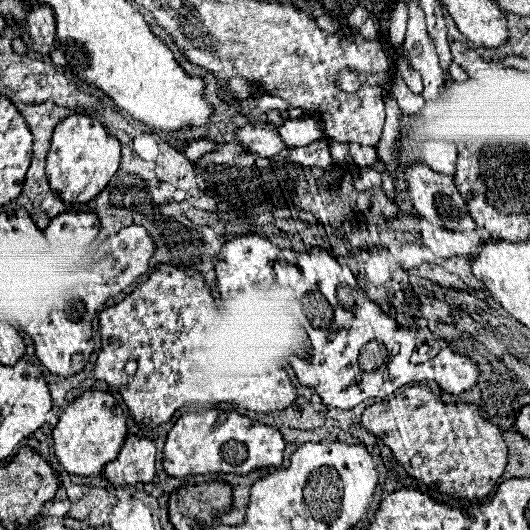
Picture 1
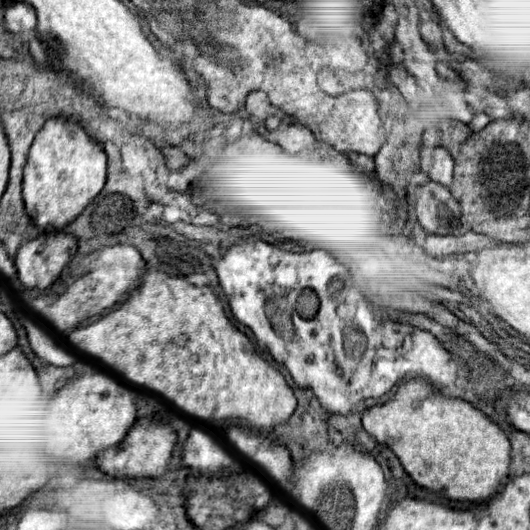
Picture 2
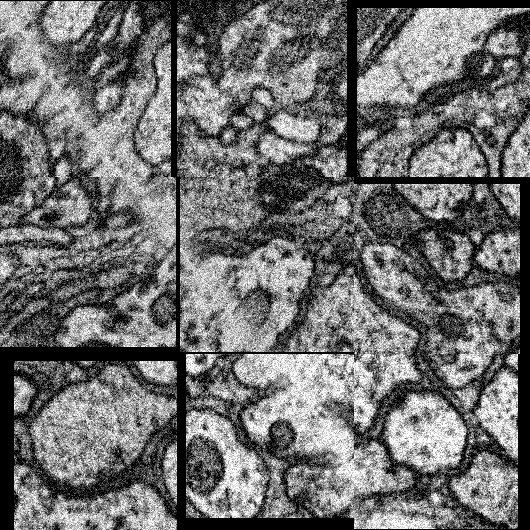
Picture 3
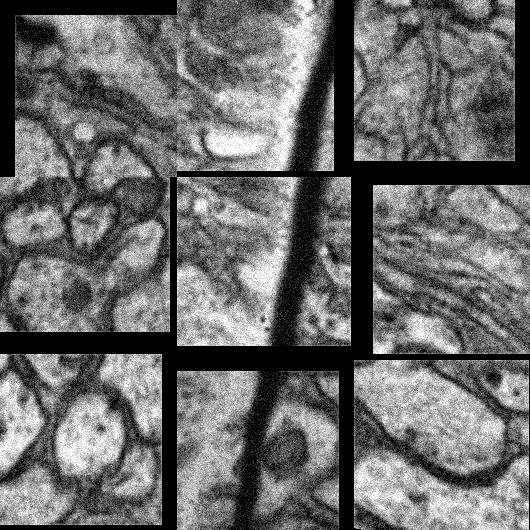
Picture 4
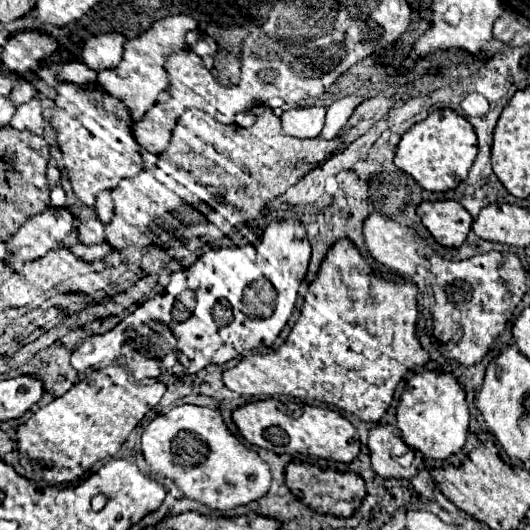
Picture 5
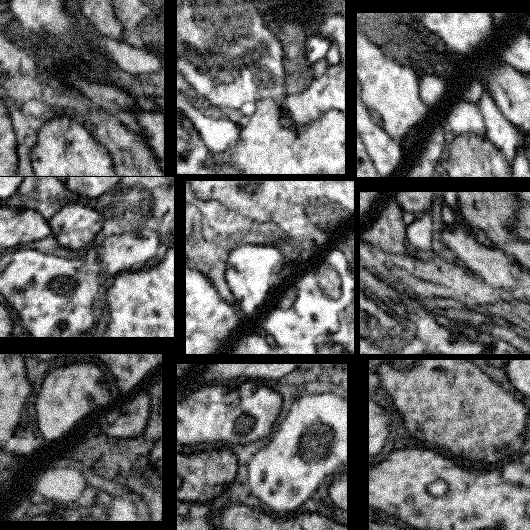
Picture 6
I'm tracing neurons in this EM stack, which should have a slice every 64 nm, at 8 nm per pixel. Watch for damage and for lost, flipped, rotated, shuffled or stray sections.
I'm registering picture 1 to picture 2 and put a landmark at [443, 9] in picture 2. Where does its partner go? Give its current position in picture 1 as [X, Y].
[445, 1]

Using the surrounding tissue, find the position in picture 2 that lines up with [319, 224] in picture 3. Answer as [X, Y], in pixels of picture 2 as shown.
[200, 228]

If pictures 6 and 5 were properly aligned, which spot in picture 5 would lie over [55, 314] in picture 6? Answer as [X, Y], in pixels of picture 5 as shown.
[470, 318]

